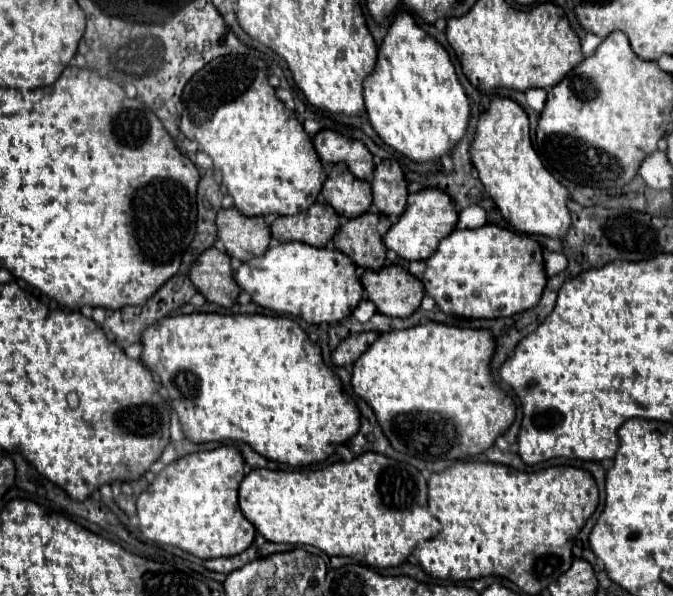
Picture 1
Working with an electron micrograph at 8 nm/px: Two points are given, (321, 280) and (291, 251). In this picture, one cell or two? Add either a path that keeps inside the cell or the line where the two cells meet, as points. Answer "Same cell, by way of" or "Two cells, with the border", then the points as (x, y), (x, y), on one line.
Same cell, by way of (310, 282), (287, 260)

